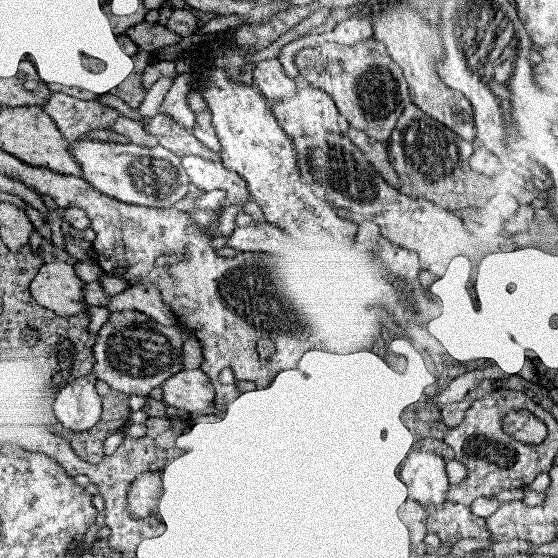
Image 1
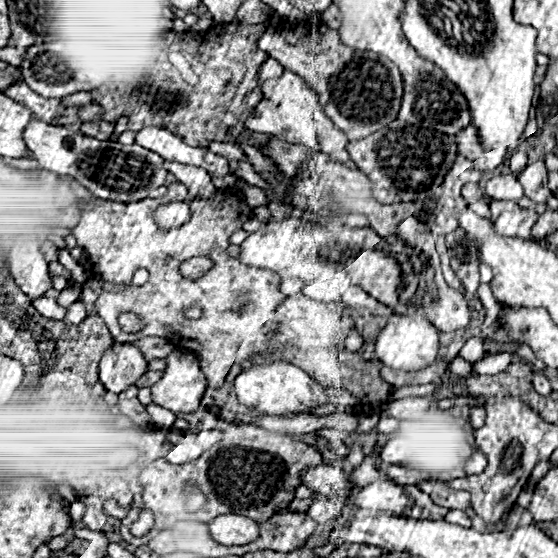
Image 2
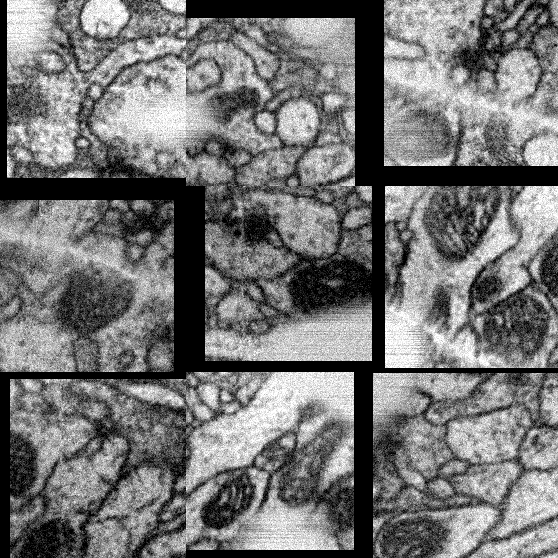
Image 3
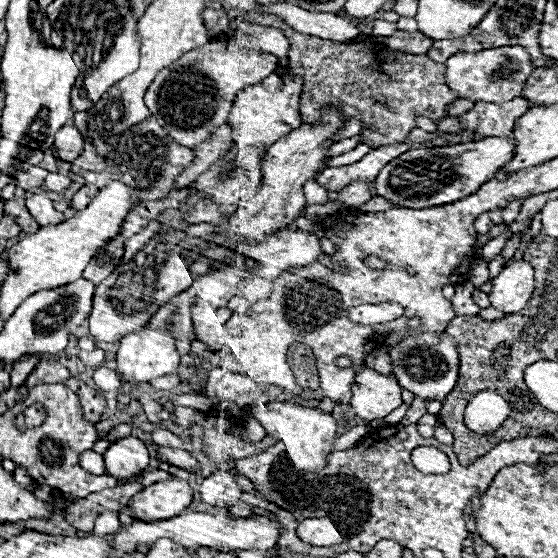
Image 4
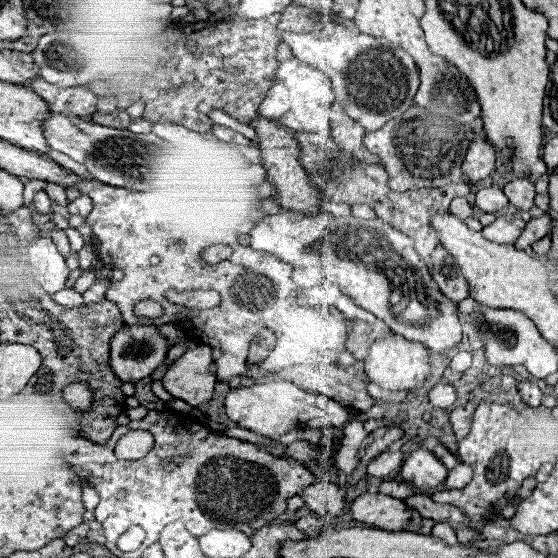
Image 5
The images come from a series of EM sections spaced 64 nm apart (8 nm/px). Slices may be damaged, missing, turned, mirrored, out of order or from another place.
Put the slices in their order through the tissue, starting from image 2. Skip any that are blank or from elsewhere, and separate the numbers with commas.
2, 5, 4, 3, 1

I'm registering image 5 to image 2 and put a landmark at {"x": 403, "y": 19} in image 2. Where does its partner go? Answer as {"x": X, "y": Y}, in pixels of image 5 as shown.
{"x": 416, "y": 7}

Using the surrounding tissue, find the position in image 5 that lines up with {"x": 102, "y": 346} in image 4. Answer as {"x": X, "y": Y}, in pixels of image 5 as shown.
{"x": 447, "y": 361}

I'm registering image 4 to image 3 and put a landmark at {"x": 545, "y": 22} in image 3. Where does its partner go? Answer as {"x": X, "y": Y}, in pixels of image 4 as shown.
{"x": 534, "y": 241}

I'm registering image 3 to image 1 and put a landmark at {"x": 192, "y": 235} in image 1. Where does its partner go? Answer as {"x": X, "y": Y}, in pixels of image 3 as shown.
{"x": 169, "y": 245}

